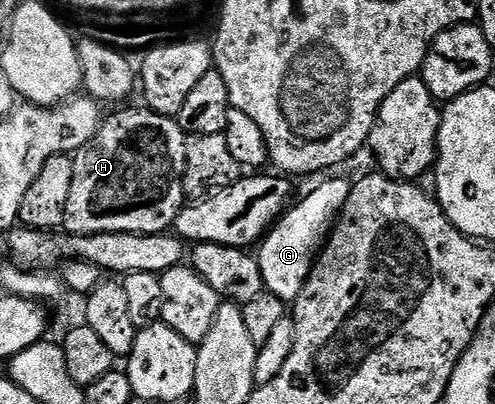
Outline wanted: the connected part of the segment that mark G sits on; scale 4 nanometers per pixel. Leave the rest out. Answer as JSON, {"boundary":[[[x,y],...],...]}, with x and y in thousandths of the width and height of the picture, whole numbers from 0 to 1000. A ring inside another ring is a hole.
{"boundary":[[[659,446],[642,455],[602,507],[588,512],[545,567],[519,621],[525,678],[537,700],[535,720],[558,738],[592,748],[606,728],[622,678],[634,666],[636,641],[657,606],[679,547],[683,527],[703,500],[709,448]]]}

